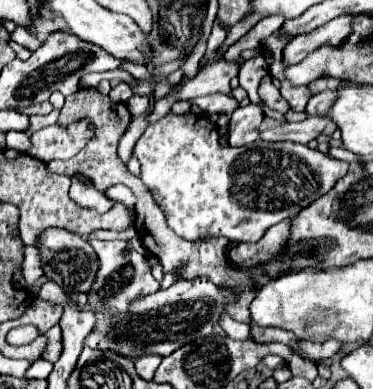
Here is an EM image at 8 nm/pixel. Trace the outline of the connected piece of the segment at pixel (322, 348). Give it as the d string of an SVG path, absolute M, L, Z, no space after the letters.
M304 340L300 344L294 344L294 352L300 352L302 358L308 358L308 360L326 360L326 358L332 358L334 354L338 354L342 350L344 342L338 342L338 340L326 340L326 342L310 342L310 340Z

